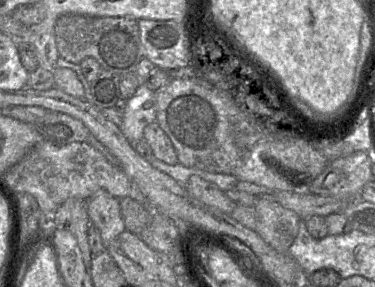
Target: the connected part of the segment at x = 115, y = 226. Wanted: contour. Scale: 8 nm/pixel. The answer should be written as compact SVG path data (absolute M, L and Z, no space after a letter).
M98 193L87 201L87 211L90 223L98 228L107 250L107 245L126 230L119 199Z

